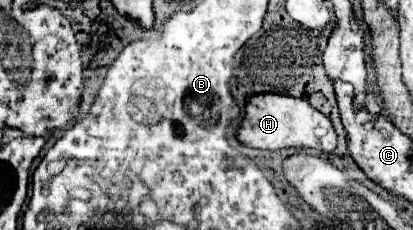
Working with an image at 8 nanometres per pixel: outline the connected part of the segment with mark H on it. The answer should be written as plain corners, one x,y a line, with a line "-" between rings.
262,93
248,97
246,117
238,129
238,141
246,147
266,151
304,147
304,149
318,149
322,153
334,153
338,145
338,135
334,131
332,121
318,109
306,105
302,99
276,93

